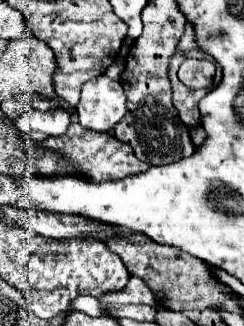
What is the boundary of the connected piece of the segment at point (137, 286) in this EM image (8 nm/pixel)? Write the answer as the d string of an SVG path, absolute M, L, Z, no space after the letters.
M131 277L129 283L125 285L125 289L103 295L101 303L103 305L109 305L109 303L115 303L115 305L119 305L119 303L155 303L155 297L153 297L153 291L149 289L149 285L145 285L145 281Z

